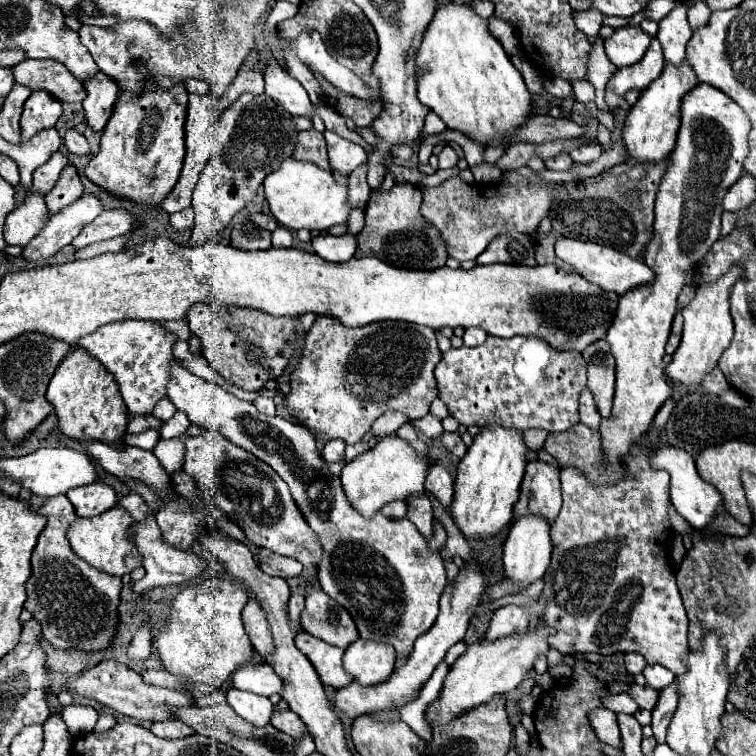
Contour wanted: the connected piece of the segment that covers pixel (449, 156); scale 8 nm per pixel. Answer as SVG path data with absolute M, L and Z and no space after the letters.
M448 144L445 145L443 150L438 155L438 162L440 169L448 169L455 167L459 157L456 151Z

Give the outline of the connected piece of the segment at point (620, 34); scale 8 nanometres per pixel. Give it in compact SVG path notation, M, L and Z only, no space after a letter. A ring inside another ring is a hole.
M621 27L615 29L609 39L605 39L605 51L613 65L627 67L643 59L649 43L651 37L643 33L641 27Z

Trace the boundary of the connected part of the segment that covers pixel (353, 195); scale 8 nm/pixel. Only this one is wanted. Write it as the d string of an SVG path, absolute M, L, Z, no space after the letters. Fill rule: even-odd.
M359 165L349 175L349 201L353 207L365 207L369 201L371 187L367 185L367 167Z

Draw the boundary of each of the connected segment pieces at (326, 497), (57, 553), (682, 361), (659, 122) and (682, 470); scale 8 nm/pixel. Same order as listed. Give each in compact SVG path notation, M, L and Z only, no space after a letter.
M181 359L171 361L171 379L167 381L167 397L179 411L187 413L191 423L197 423L209 431L223 433L231 443L237 443L239 447L247 449L249 453L271 465L281 475L281 479L289 485L301 515L305 517L305 521L309 523L309 527L313 529L323 547L323 555L317 565L321 589L351 613L359 629L359 635L363 639L391 643L397 649L399 659L409 657L415 639L425 631L429 631L431 625L435 623L439 615L439 599L447 585L443 559L439 553L433 553L429 549L419 529L409 519L389 519L383 513L375 513L371 519L359 515L359 511L351 507L351 501L347 501L341 479L329 471L327 461L317 451L317 443L311 431L307 431L303 425L293 425L283 417L277 415L267 417L259 413L253 403L241 401L235 395L221 389L219 385L193 375L187 367L181 365Z
M65 495L47 499L39 513L43 513L49 523L43 529L43 535L39 535L37 547L33 549L33 575L27 581L27 601L23 607L31 611L35 621L39 621L43 639L47 639L55 649L103 651L111 647L117 635L117 607L123 589L121 577L97 571L71 551L67 529L77 519L77 515L75 507Z
M743 263L733 265L723 277L719 277L715 283L699 285L695 291L695 297L683 307L683 339L679 349L673 353L673 361L667 365L667 375L673 383L685 383L685 385L699 385L703 375L709 373L723 351L729 347L733 339L733 319L729 311L729 291L731 287L741 279Z
M685 61L679 67L667 63L661 77L653 81L651 87L641 91L641 97L631 107L623 129L623 141L629 157L637 161L659 161L673 151L681 123L681 99L687 95L687 91L697 87L697 83L695 71L691 71Z
M661 447L655 451L653 459L651 459L653 467L663 467L665 471L669 471L671 475L671 503L675 507L675 511L685 517L693 529L707 529L707 525L717 517L717 509L723 505L723 497L721 493L711 485L705 483L697 469L695 469L695 461L689 453L685 453L683 449L675 449L675 447Z

